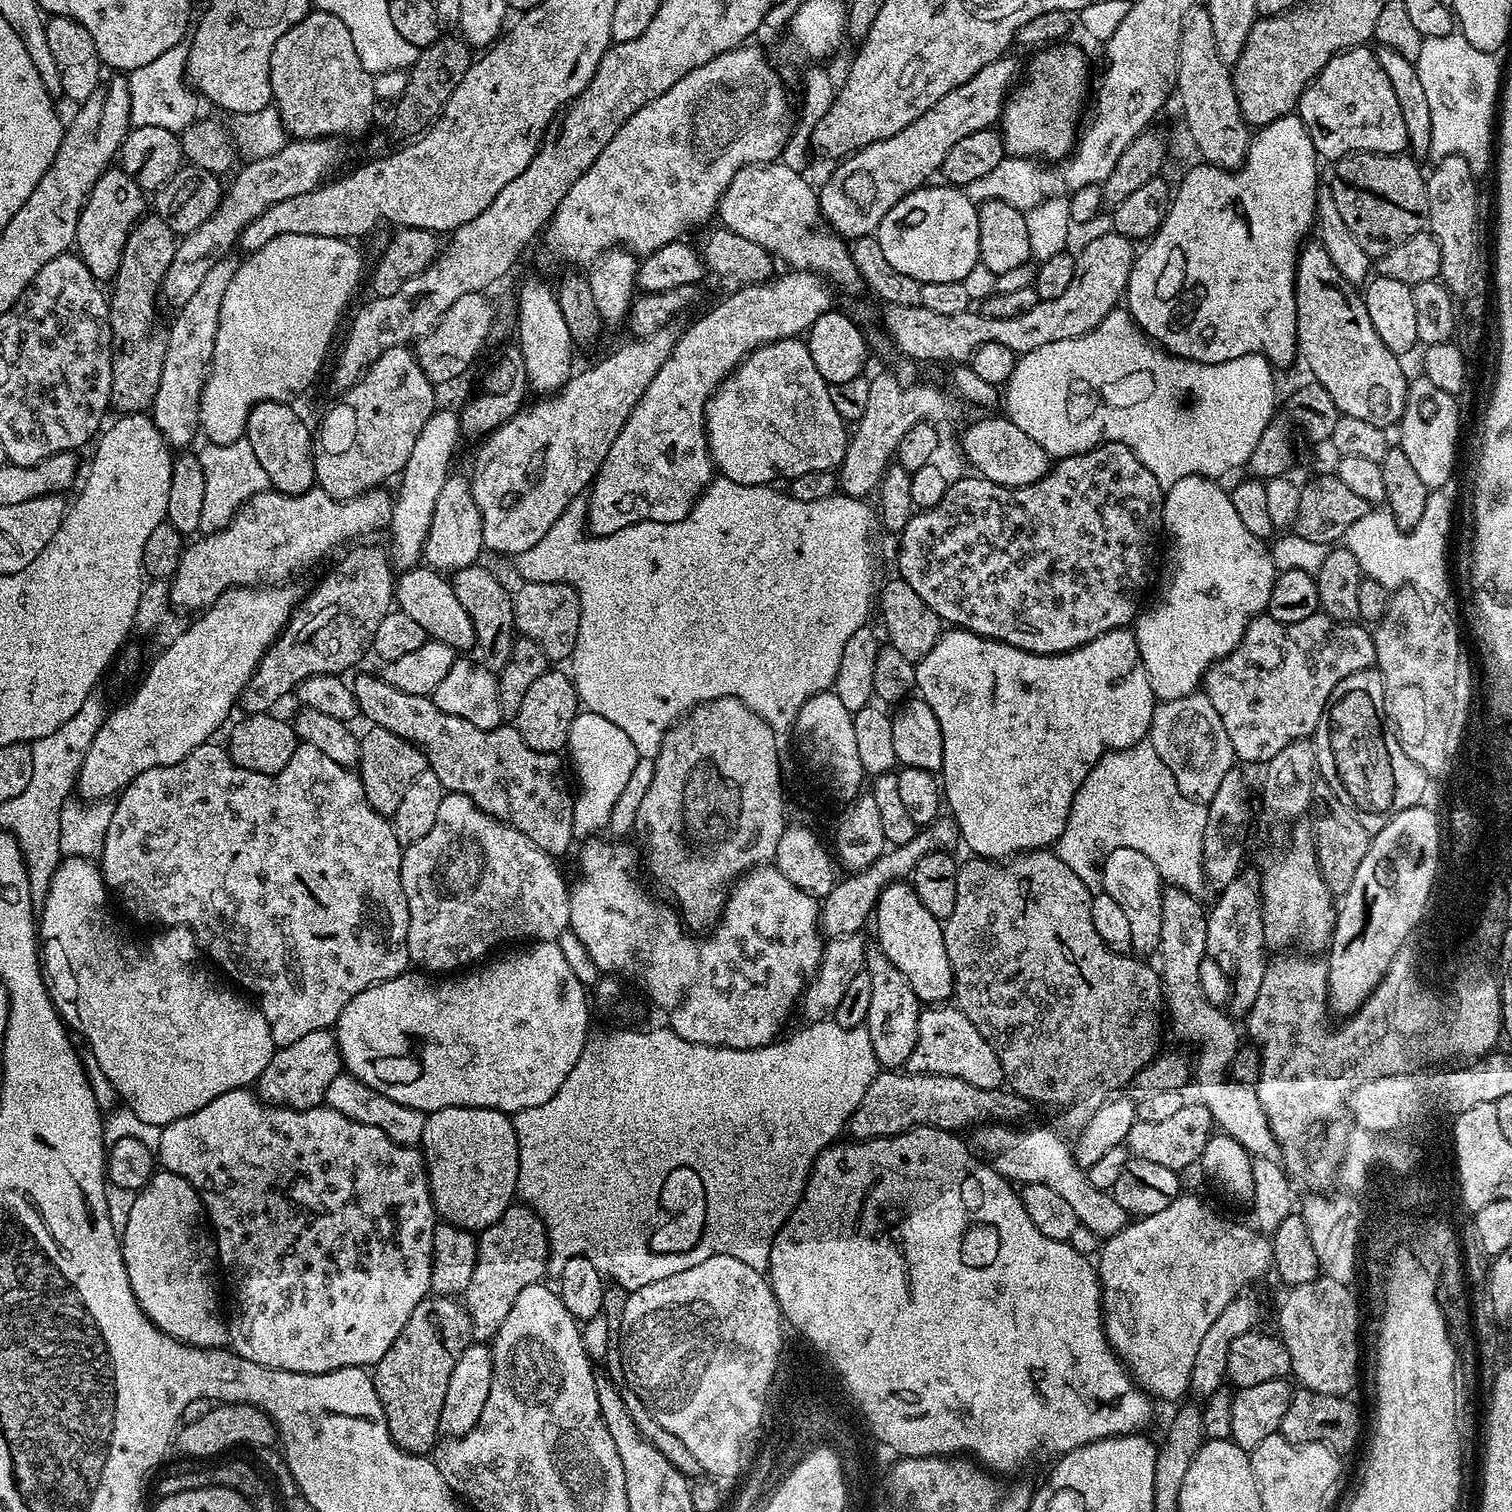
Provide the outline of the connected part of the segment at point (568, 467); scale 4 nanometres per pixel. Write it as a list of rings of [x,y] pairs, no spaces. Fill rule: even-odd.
[[[671,327],[660,328],[654,334],[633,339],[633,344],[610,353],[593,368],[585,372],[577,371],[569,376],[559,392],[537,399],[540,400],[537,404],[529,403],[521,407],[519,412],[515,412],[501,428],[495,428],[492,435],[481,443],[484,445],[476,460],[476,477],[473,475],[470,483],[476,505],[482,514],[484,546],[489,553],[501,552],[504,556],[515,558],[530,550],[530,546],[538,546],[538,542],[546,538],[546,530],[558,522],[570,502],[591,485],[606,454],[610,454],[610,446],[614,446],[614,438],[618,438],[644,391],[650,382],[654,382],[654,376],[658,370],[662,370],[666,358],[670,358],[678,337],[672,331]]]

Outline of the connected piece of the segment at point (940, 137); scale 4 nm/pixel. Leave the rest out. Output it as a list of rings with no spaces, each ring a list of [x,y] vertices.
[[[1005,54],[999,60],[982,66],[970,82],[962,82],[950,94],[938,98],[922,118],[910,122],[906,130],[868,147],[861,148],[841,164],[818,190],[821,217],[837,235],[848,240],[875,233],[882,218],[902,198],[916,188],[925,187],[932,175],[940,172],[942,162],[954,142],[978,134],[978,130],[992,128],[1004,110],[1004,101],[1010,95],[1016,76],[1016,60]]]

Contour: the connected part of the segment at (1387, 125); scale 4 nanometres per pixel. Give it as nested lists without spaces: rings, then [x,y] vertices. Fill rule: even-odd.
[[[1368,46],[1348,48],[1345,52],[1330,58],[1330,62],[1326,62],[1324,69],[1313,78],[1311,84],[1300,95],[1298,115],[1310,134],[1317,157],[1324,159],[1325,156],[1329,162],[1362,152],[1395,156],[1403,153],[1408,146],[1406,122],[1402,122],[1402,110],[1398,110],[1398,98],[1394,98],[1394,86],[1390,86],[1386,70],[1382,70],[1375,51]]]

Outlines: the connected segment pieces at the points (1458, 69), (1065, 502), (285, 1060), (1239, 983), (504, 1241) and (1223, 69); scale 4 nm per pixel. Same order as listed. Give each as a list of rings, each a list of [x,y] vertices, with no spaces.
[[[1459,34],[1425,36],[1423,42],[1422,50],[1414,63],[1418,70],[1418,79],[1422,81],[1426,98],[1430,102],[1431,155],[1443,158],[1459,154],[1471,166],[1473,173],[1481,174],[1480,172],[1487,170],[1488,163],[1490,168],[1494,160],[1494,121],[1498,116],[1498,93],[1502,88],[1497,57],[1493,53],[1470,46],[1470,42],[1466,42],[1466,38]]]
[[[1101,444],[1077,456],[1057,459],[1051,465],[1051,474],[1044,476],[1025,488],[1003,488],[994,482],[975,474],[968,474],[965,480],[952,480],[944,497],[932,508],[917,511],[910,522],[899,533],[900,553],[896,564],[900,567],[899,579],[906,581],[938,614],[945,625],[965,628],[984,636],[987,640],[998,640],[1020,648],[1023,652],[1036,652],[1039,656],[1059,656],[1064,652],[1075,652],[1094,638],[1113,632],[1115,628],[1128,628],[1141,611],[1140,599],[1144,596],[1144,587],[1148,584],[1148,571],[1152,568],[1152,559],[1156,556],[1156,535],[1161,535],[1164,518],[1164,492],[1154,474],[1146,470],[1131,450],[1124,444]]]
[[[319,1028],[306,1034],[306,1038],[298,1038],[298,1042],[277,1047],[254,1088],[260,1099],[270,1104],[285,1108],[315,1108],[325,1103],[327,1087],[341,1072],[340,1045],[329,1029]]]
[[[1242,880],[1228,884],[1217,896],[1219,898],[1216,904],[1207,913],[1205,955],[1226,978],[1230,998],[1228,1010],[1231,1015],[1239,1018],[1253,1008],[1267,970],[1266,959],[1264,960],[1266,945],[1262,902],[1257,887],[1254,884],[1244,884]]]
[[[513,1203],[504,1216],[479,1233],[476,1241],[474,1274],[470,1274],[470,1286],[462,1294],[462,1308],[468,1311],[472,1323],[472,1337],[476,1342],[488,1342],[506,1322],[514,1298],[522,1294],[527,1284],[539,1284],[545,1279],[544,1271],[550,1268],[548,1231],[531,1208],[523,1203]]]
[[[1197,10],[1185,20],[1179,42],[1176,94],[1180,96],[1186,128],[1202,154],[1201,159],[1217,168],[1239,168],[1248,153],[1252,132],[1241,118],[1231,67],[1218,56],[1206,10]]]

